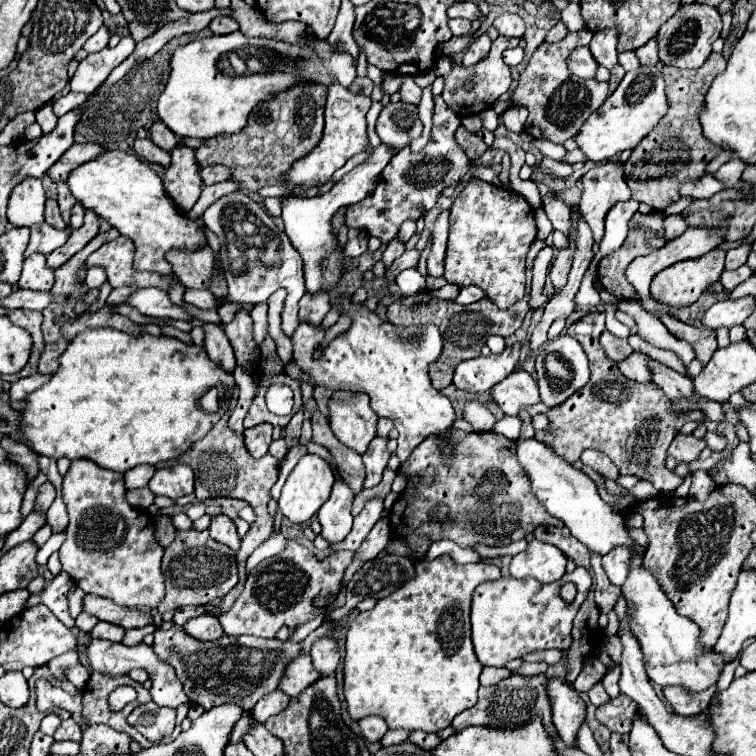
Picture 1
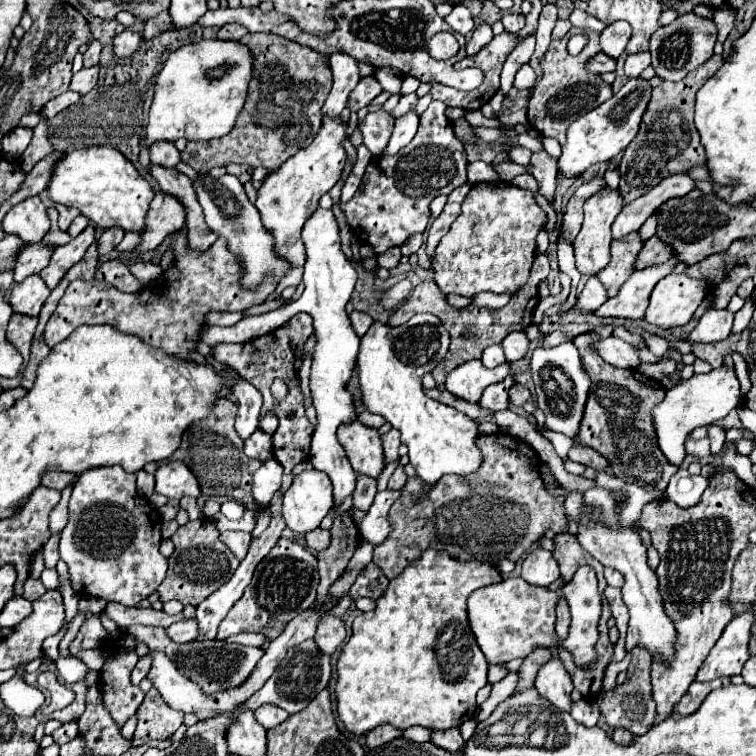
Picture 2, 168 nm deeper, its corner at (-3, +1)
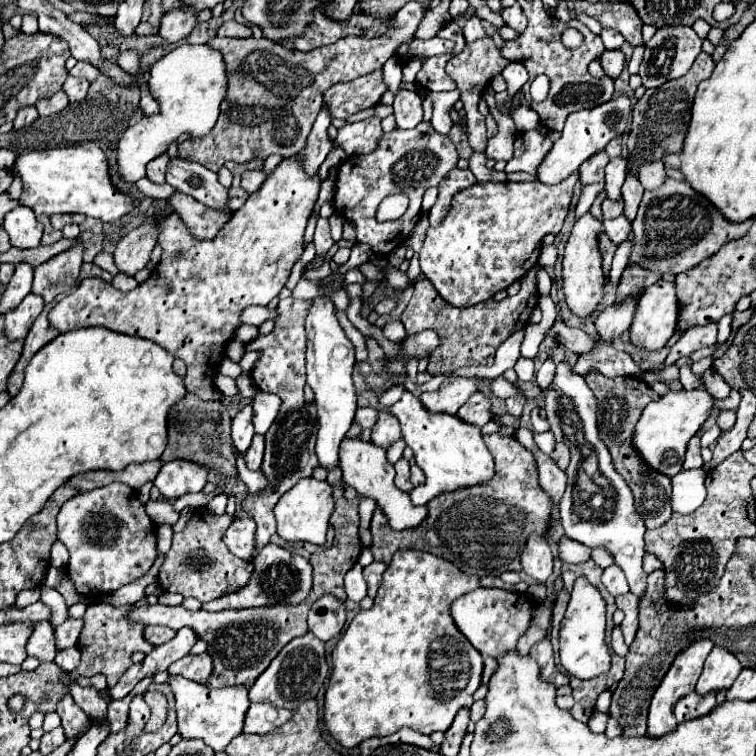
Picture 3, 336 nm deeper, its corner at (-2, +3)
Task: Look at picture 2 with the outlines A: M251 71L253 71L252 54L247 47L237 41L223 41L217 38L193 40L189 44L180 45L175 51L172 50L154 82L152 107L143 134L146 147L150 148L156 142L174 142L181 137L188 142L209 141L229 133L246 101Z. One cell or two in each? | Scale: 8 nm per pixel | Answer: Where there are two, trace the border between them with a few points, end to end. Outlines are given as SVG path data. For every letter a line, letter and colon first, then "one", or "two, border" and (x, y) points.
A: one

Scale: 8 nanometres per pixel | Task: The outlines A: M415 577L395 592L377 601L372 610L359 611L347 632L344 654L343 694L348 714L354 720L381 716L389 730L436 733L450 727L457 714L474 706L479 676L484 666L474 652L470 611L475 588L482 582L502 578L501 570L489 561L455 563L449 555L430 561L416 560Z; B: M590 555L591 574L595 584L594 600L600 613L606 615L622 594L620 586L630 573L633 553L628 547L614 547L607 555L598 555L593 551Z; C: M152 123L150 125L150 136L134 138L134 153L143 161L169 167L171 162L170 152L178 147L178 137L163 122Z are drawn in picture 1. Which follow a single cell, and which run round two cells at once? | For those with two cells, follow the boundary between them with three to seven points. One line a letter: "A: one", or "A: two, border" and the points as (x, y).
A: one
B: two, border (602, 555), (601, 565), (603, 571), (619, 587)
C: two, border (149, 136), (154, 143), (169, 153)

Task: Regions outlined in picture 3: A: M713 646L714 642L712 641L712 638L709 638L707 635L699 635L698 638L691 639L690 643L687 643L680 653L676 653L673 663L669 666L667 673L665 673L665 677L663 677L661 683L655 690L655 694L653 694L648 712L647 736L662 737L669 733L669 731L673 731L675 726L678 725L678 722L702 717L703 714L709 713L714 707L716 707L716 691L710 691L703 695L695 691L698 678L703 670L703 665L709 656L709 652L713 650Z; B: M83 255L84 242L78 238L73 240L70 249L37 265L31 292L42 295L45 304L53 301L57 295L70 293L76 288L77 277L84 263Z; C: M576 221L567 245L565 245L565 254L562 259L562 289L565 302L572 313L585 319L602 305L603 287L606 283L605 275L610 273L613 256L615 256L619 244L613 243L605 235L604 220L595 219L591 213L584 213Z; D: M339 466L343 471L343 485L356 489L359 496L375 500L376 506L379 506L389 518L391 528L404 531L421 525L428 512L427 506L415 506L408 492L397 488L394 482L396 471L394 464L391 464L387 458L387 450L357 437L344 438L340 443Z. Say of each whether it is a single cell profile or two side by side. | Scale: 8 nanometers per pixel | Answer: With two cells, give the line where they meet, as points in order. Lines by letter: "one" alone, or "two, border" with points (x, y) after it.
A: two, border (694, 691), (692, 690), (684, 694), (674, 703), (673, 713), (677, 722)
B: one
C: two, border (604, 232), (597, 240), (602, 255), (601, 267), (604, 275)
D: one

